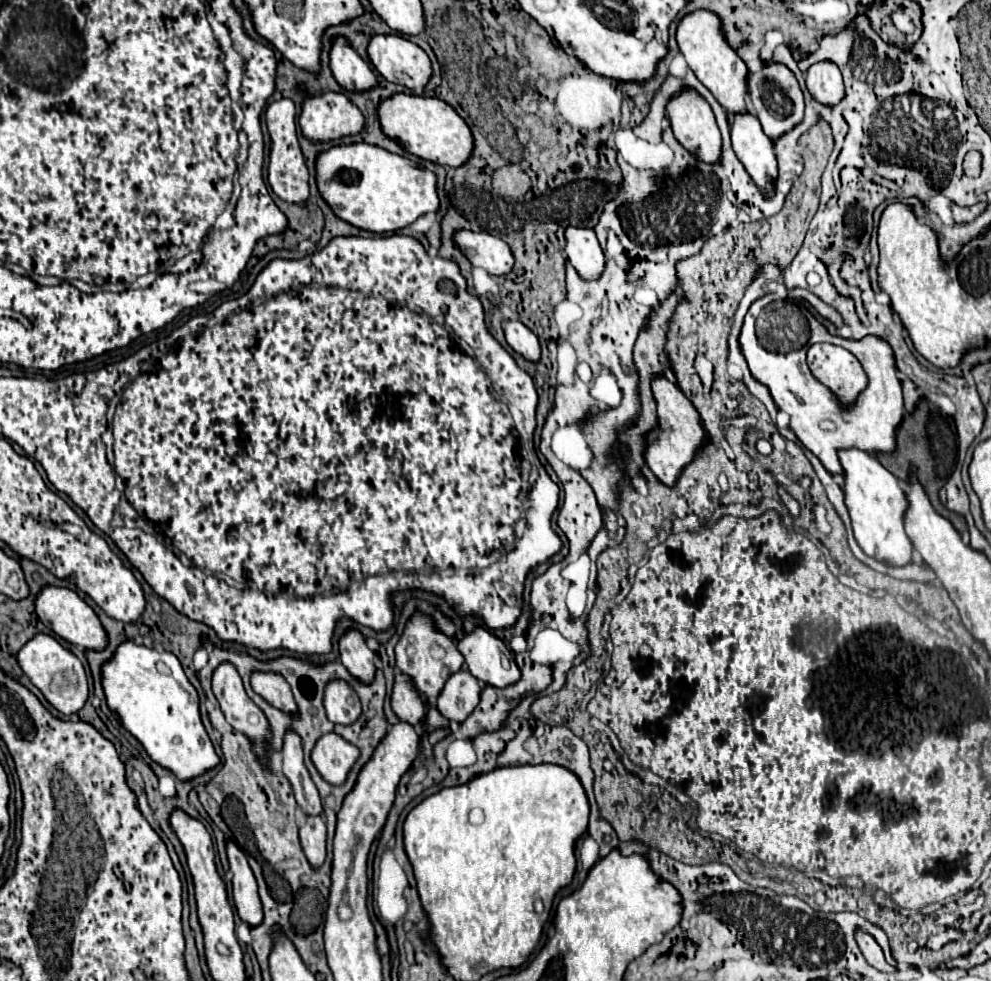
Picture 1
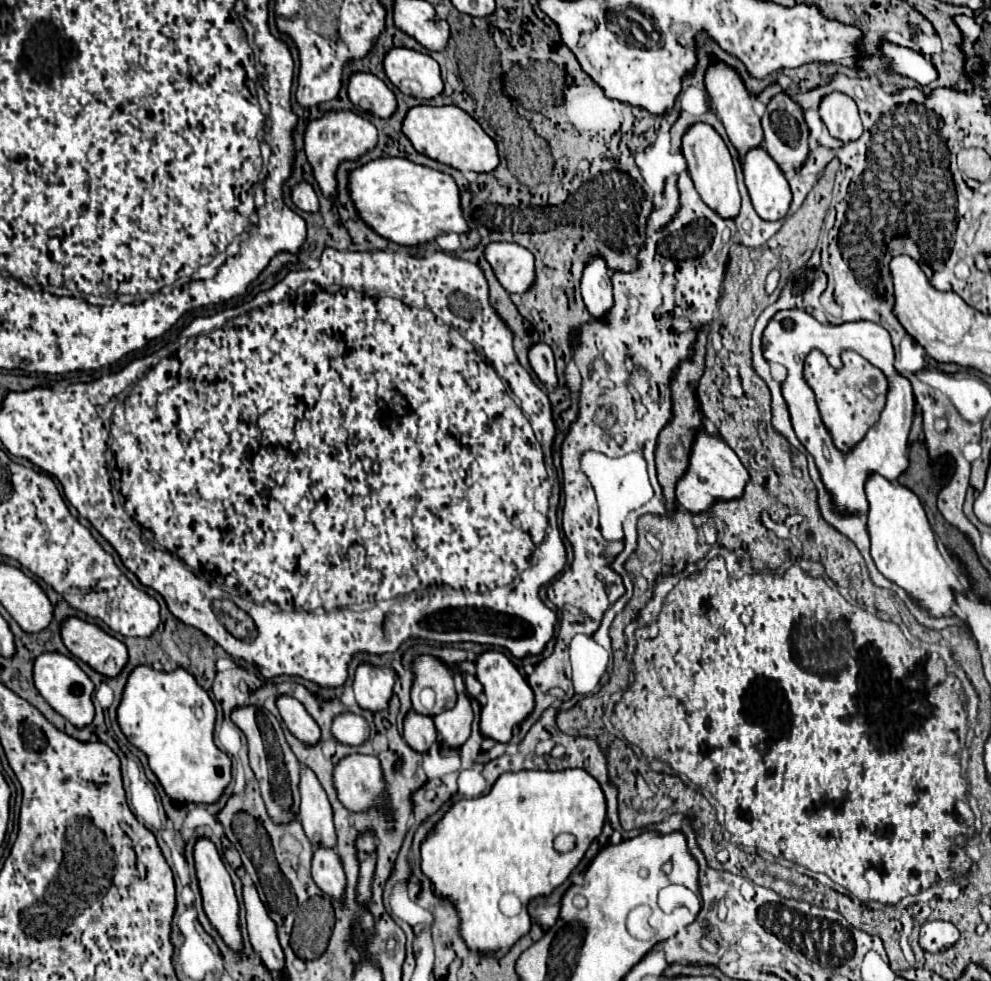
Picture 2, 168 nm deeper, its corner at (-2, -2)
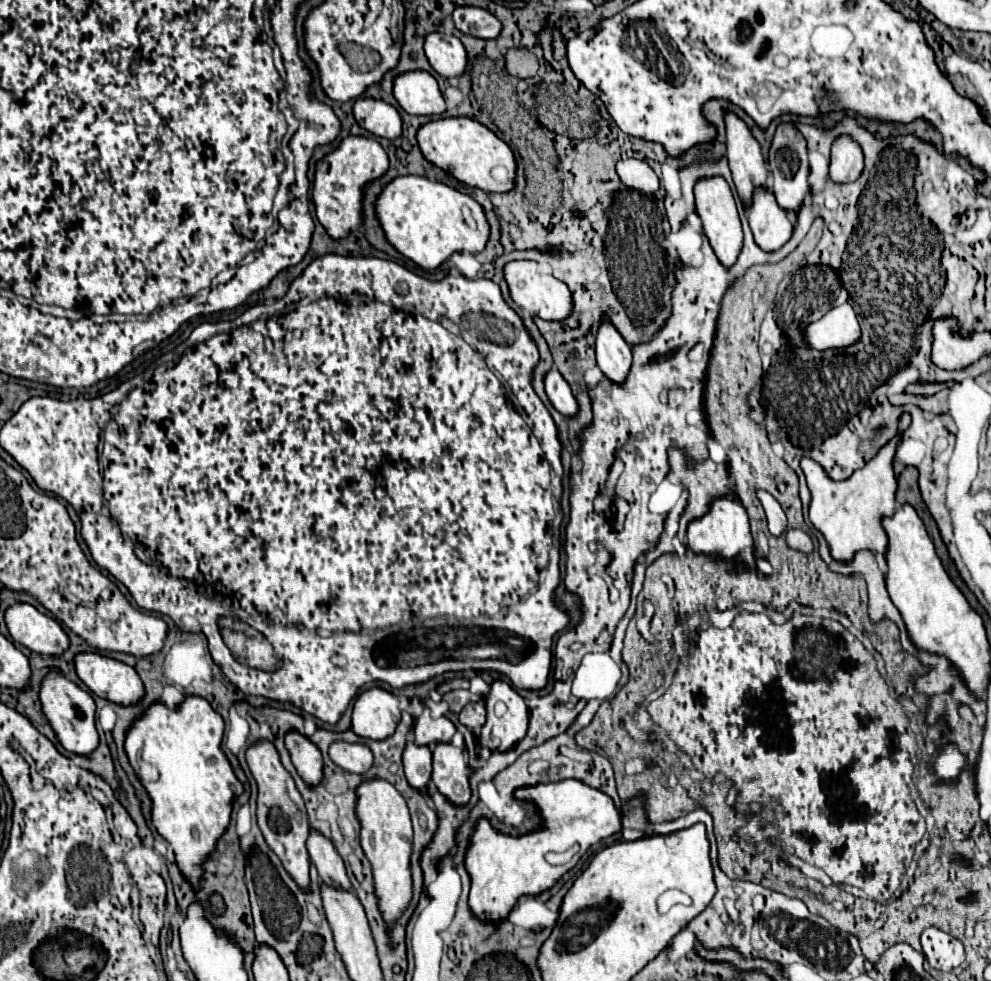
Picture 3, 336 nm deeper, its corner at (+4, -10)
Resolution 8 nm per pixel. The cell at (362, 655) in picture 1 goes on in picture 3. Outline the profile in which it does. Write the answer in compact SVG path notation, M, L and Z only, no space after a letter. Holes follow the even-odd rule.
M373 688L359 694L353 708L353 732L357 736L385 740L385 736L393 736L397 720L401 720L401 708L391 692Z

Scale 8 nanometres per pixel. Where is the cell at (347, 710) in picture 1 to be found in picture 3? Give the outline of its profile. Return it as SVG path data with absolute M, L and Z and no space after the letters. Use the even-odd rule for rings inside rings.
M333 742L329 748L329 758L345 772L351 774L365 774L373 766L373 754L363 744L347 744L347 742Z

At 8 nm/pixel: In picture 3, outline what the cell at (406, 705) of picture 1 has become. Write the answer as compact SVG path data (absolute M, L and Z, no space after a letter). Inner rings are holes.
M407 742L407 748L403 752L403 766L405 778L411 788L425 792L431 780L431 750L425 746L417 746L415 742Z

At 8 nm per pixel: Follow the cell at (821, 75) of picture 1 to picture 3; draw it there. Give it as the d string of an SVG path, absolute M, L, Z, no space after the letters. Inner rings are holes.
M839 136L831 148L829 178L835 184L855 182L863 172L863 152L849 136Z

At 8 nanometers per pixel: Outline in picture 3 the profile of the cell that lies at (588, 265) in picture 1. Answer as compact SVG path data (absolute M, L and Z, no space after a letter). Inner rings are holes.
M607 318L599 326L595 348L597 348L597 366L601 368L601 372L609 380L613 380L613 384L623 384L625 376L629 374L633 356L629 344L607 322Z

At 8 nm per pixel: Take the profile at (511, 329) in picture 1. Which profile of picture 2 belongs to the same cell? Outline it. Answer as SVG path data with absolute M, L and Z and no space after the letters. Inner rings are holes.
M535 342L533 346L529 346L529 364L545 386L551 386L551 388L557 386L553 352L545 342Z

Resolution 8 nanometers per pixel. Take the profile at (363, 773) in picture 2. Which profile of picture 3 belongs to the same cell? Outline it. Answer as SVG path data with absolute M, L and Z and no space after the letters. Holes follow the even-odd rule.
M381 778L363 782L357 788L357 816L361 820L361 846L373 866L373 882L377 892L377 904L387 928L399 920L407 910L413 896L411 880L411 852L413 852L413 828L409 810L397 788Z

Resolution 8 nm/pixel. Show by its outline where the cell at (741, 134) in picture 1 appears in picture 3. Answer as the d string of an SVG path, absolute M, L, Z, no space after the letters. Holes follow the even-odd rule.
M757 190L753 196L753 204L745 210L745 214L753 230L755 242L761 250L777 252L789 242L793 234L793 224L775 202L773 192Z

